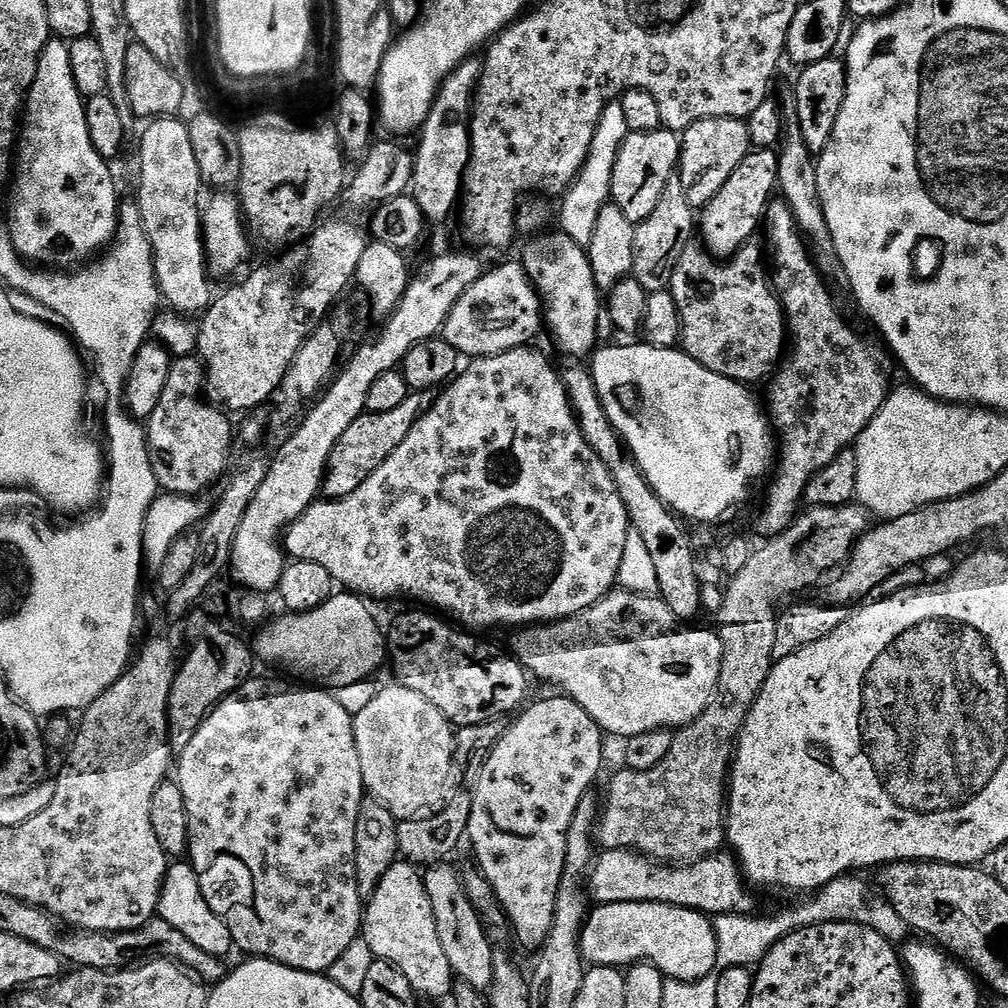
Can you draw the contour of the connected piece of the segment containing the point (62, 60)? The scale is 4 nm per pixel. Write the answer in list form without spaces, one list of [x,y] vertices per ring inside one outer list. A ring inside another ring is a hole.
[[[59,38],[49,39],[40,55],[38,74],[22,109],[18,159],[14,164],[16,189],[12,192],[10,237],[23,261],[52,270],[72,270],[87,265],[113,243],[118,227],[118,199],[116,180],[108,168],[111,168],[109,161],[102,159],[98,150],[94,150],[94,142],[90,142],[90,130],[86,126],[86,100],[80,95],[70,70],[68,44]]]

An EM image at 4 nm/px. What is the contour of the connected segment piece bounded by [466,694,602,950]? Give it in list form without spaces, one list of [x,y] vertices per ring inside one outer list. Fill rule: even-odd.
[[[552,694],[549,700],[529,703],[507,725],[491,752],[483,757],[476,789],[471,789],[472,808],[469,810],[467,839],[472,839],[479,871],[490,882],[496,900],[504,909],[507,923],[516,927],[516,936],[531,950],[539,949],[548,937],[554,918],[556,895],[566,862],[566,838],[570,822],[584,796],[600,772],[600,728],[568,696]]]

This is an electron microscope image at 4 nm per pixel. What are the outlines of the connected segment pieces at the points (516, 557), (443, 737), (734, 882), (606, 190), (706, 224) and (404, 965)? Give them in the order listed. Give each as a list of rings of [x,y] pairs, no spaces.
[[[525,346],[506,350],[502,354],[473,359],[469,363],[472,365],[465,372],[463,369],[437,395],[430,410],[423,412],[418,422],[414,422],[410,434],[406,434],[398,450],[394,450],[394,454],[390,454],[390,458],[386,458],[386,462],[382,462],[382,466],[378,466],[378,470],[374,470],[374,474],[370,474],[370,478],[366,478],[366,482],[362,482],[362,486],[358,486],[354,494],[341,500],[325,499],[312,504],[294,523],[288,525],[282,537],[285,553],[293,561],[305,560],[324,566],[332,575],[333,581],[339,587],[340,584],[344,587],[341,589],[361,598],[377,596],[384,600],[387,596],[421,596],[437,608],[433,608],[437,613],[445,617],[453,616],[448,618],[468,630],[516,630],[521,626],[564,620],[567,616],[594,606],[602,597],[607,596],[617,587],[622,554],[626,554],[626,538],[630,531],[626,506],[619,497],[610,471],[583,437],[561,375],[556,370],[554,372],[551,362],[534,349],[535,347]]]
[[[381,687],[374,700],[354,716],[352,730],[358,766],[367,795],[373,801],[388,810],[397,822],[415,821],[421,814],[440,804],[440,795],[448,784],[448,775],[452,772],[452,764],[454,765],[454,728],[438,709],[430,706],[426,698],[422,698],[422,694],[414,694],[414,690],[409,688],[391,687]]]
[[[626,848],[604,850],[595,857],[586,877],[586,891],[597,905],[618,902],[654,902],[692,908],[713,917],[747,913],[753,893],[746,883],[735,855],[717,854],[693,864],[665,866]]]
[[[609,102],[604,105],[604,112],[594,134],[594,142],[590,146],[590,154],[577,174],[571,188],[563,193],[560,204],[559,231],[567,234],[572,241],[587,246],[590,238],[594,238],[594,226],[598,223],[598,214],[602,214],[602,206],[609,203],[612,195],[612,179],[614,178],[614,162],[624,145],[624,139],[630,135],[620,102]]]
[[[749,151],[748,157],[740,163],[738,170],[730,174],[726,186],[722,186],[722,190],[718,190],[718,194],[714,194],[712,201],[699,213],[698,236],[703,247],[713,256],[717,258],[732,256],[755,237],[752,235],[755,234],[759,224],[761,227],[768,205],[777,191],[780,179],[779,165],[780,158],[775,151]]]
[[[395,862],[383,874],[377,888],[367,897],[362,908],[362,938],[373,952],[375,959],[385,960],[394,965],[410,982],[417,997],[429,996],[432,1000],[440,1000],[453,995],[454,977],[452,967],[442,950],[442,942],[438,942],[438,926],[434,926],[434,910],[430,910],[430,898],[426,894],[424,877],[417,865],[407,862]]]

